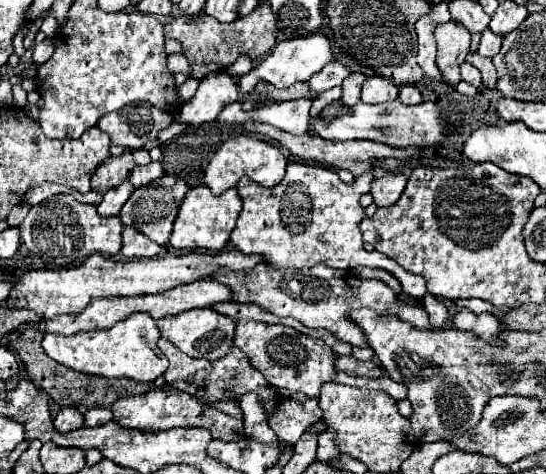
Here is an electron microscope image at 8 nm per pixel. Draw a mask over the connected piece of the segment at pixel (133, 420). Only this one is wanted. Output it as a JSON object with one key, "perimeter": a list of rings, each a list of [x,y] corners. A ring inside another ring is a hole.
{"perimeter":[[[165,384],[161,388],[153,388],[153,390],[139,394],[139,396],[119,398],[111,406],[111,412],[113,412],[113,420],[117,424],[121,424],[123,428],[131,428],[131,430],[159,432],[159,430],[167,430],[167,428],[175,428],[175,426],[183,426],[183,428],[201,426],[201,428],[207,428],[215,440],[223,440],[223,442],[237,440],[239,442],[241,438],[245,438],[241,418],[233,418],[233,416],[227,416],[219,410],[207,408],[207,406],[195,402],[195,398],[191,394],[181,392],[177,388],[171,388],[169,384]]]}

